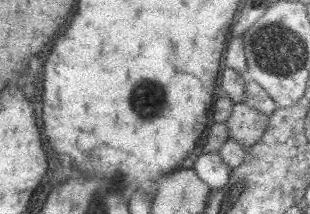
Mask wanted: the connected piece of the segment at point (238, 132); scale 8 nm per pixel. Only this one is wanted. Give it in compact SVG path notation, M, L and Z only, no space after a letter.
M233 103L231 115L225 121L228 139L239 141L245 148L251 146L264 133L267 118L247 103Z

